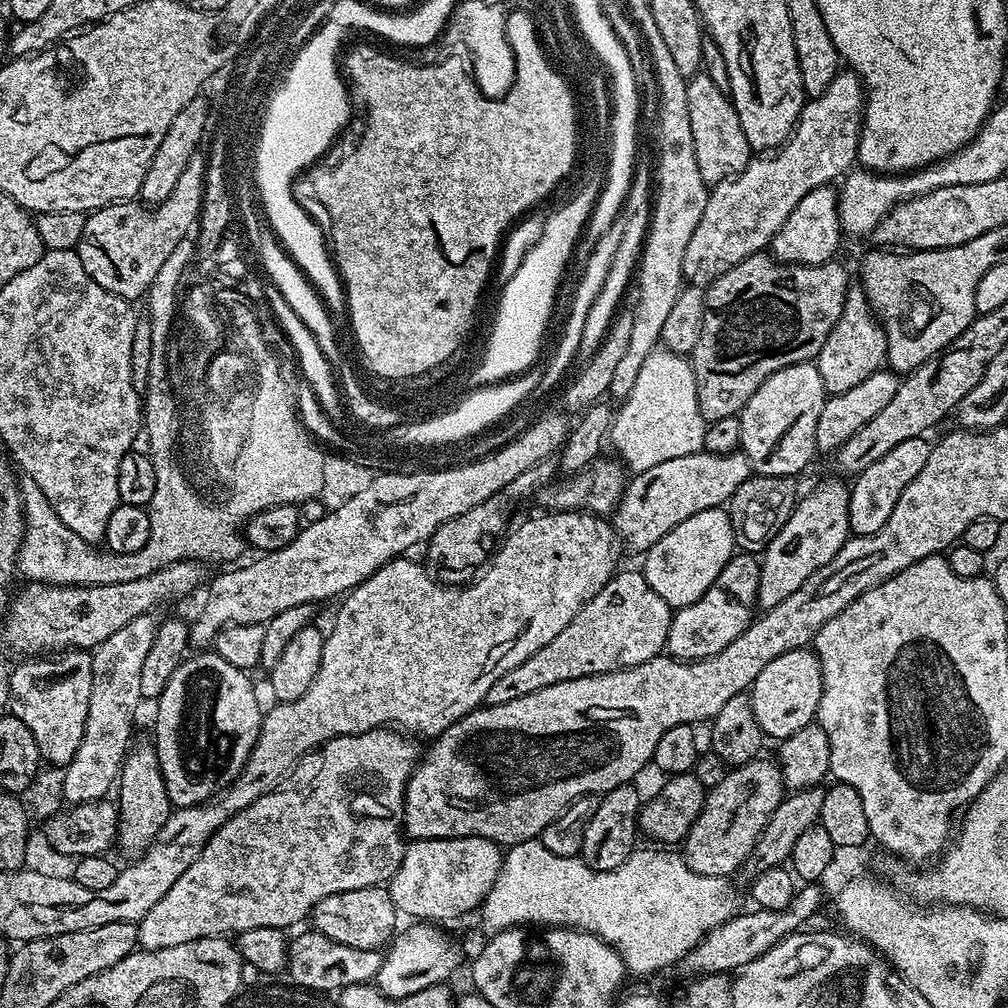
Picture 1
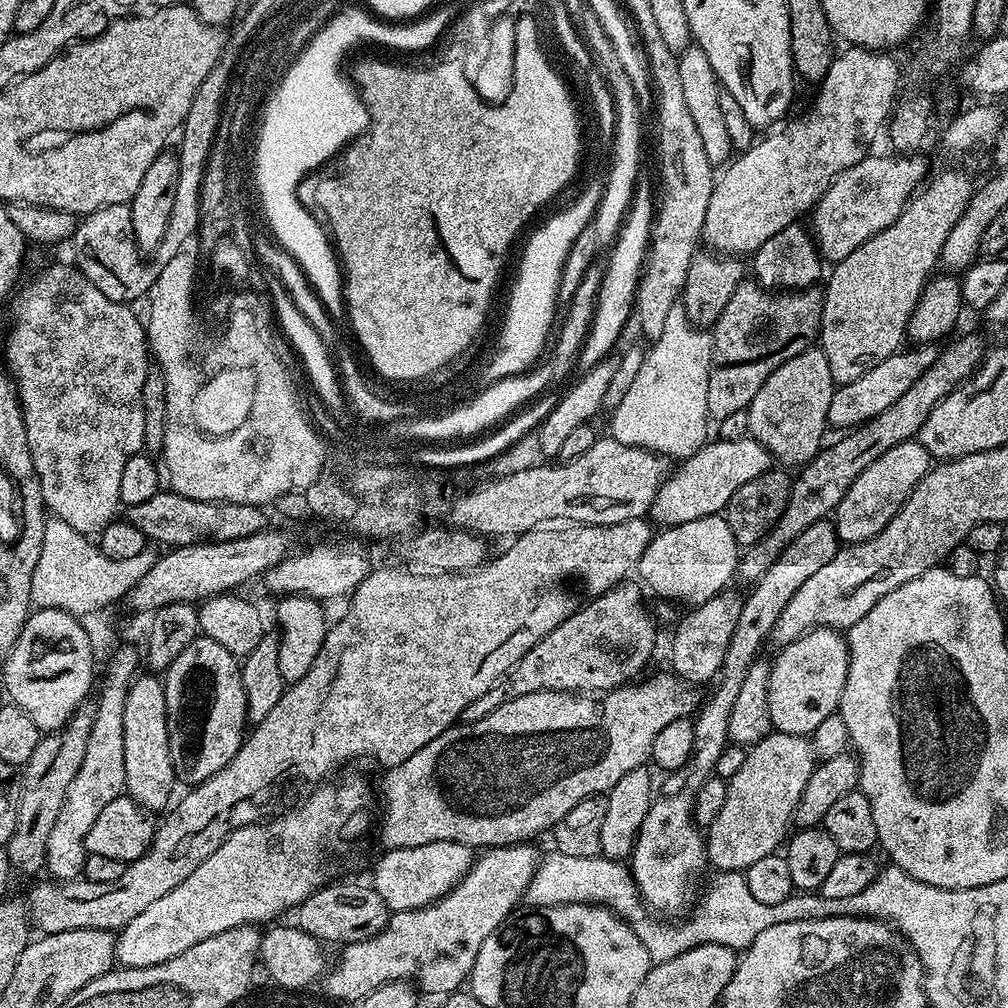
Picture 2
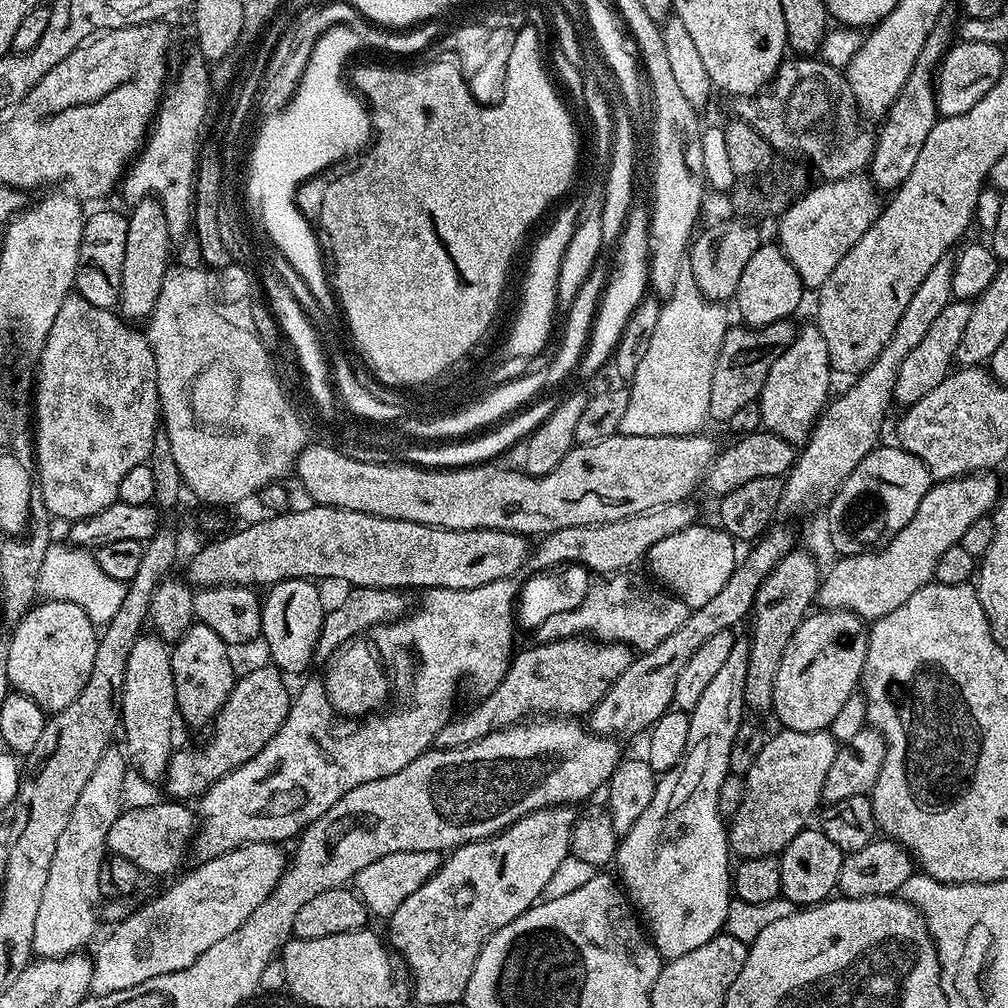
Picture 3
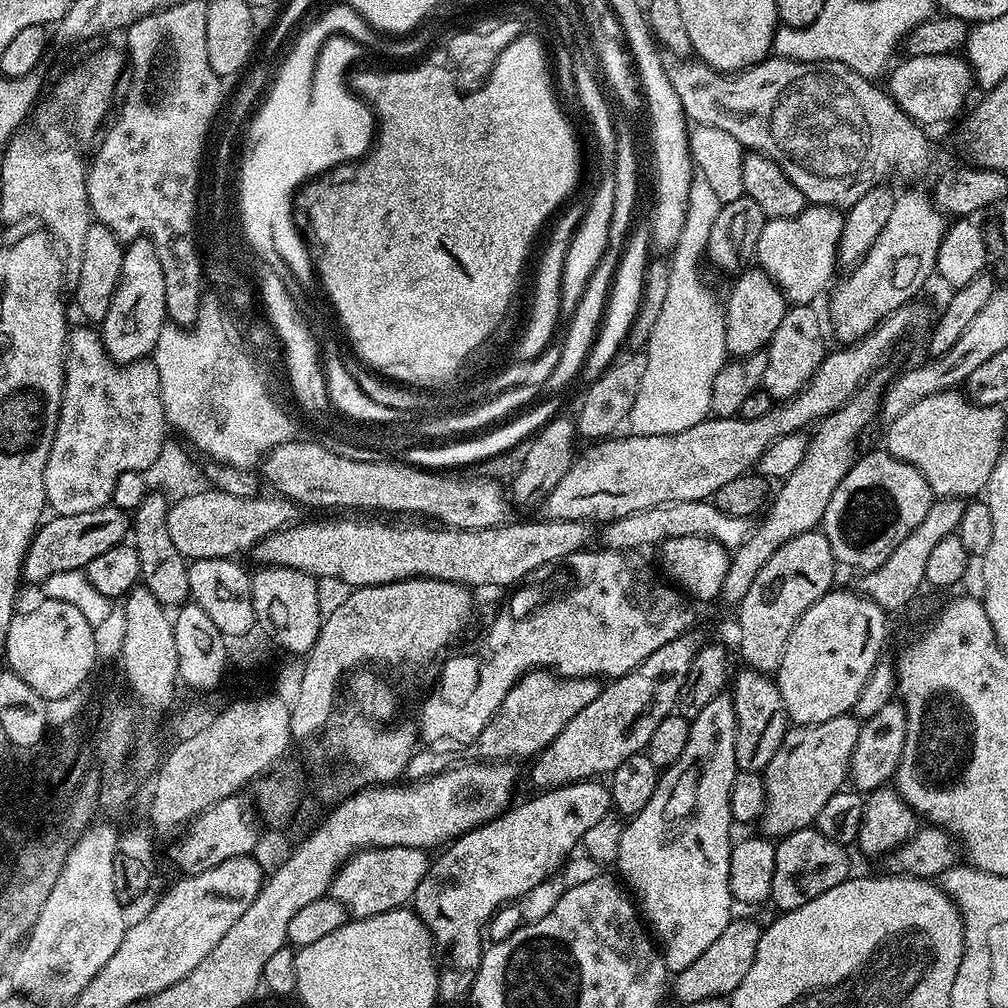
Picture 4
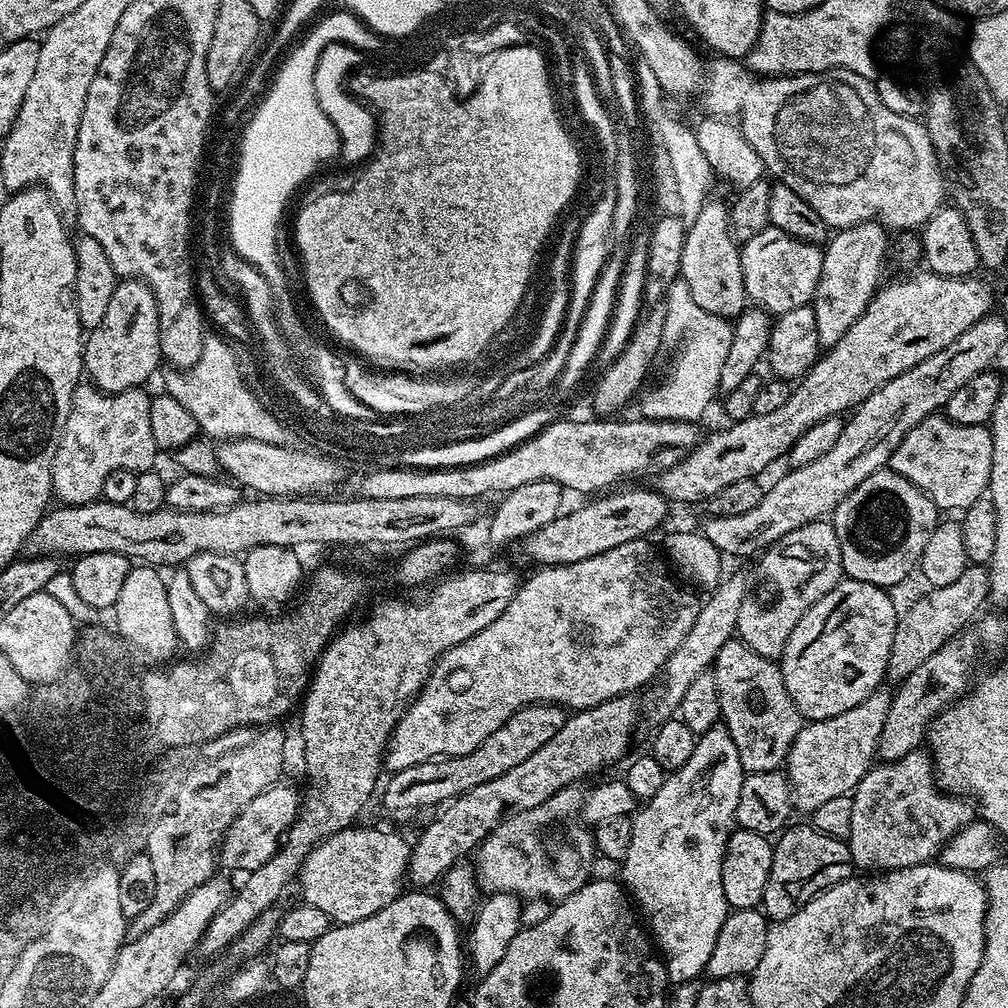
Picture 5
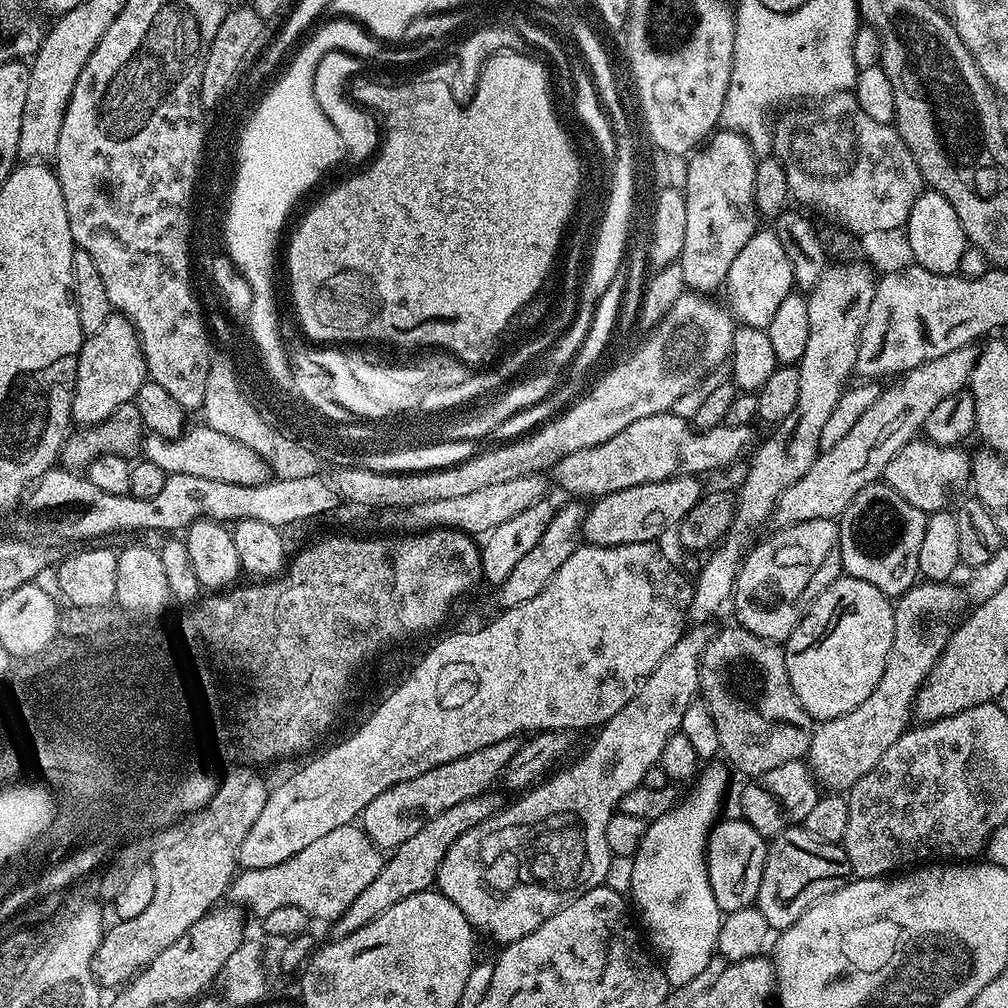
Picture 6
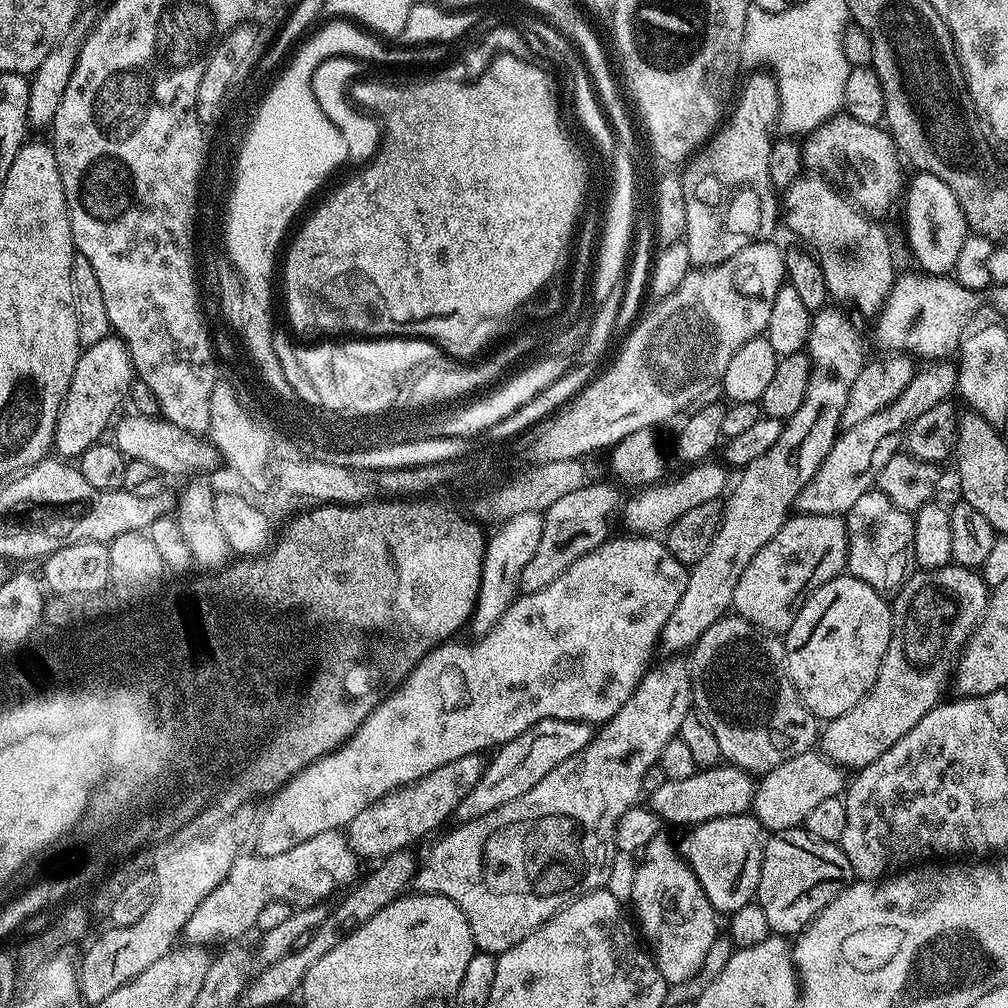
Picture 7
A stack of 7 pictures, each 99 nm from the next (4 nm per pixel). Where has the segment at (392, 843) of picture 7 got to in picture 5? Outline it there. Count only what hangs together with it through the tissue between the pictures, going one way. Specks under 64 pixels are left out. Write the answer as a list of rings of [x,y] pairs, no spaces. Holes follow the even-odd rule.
[[[527,704],[506,718],[506,722],[470,754],[427,760],[401,772],[392,772],[384,788],[384,808],[394,819],[404,820],[418,815],[420,808],[443,806],[466,790],[474,790],[474,786],[482,786],[482,782],[490,782],[490,778],[506,774],[506,770],[518,766],[518,762],[526,762],[534,750],[546,746],[546,742],[562,730],[565,719],[565,709],[559,704]]]

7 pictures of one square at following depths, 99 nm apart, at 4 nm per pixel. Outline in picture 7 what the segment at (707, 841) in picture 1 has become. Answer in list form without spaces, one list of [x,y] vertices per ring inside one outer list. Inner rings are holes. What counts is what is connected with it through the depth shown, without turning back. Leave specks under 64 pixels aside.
[[[953,562],[944,568],[926,568],[916,570],[895,593],[891,601],[892,633],[890,646],[886,646],[886,654],[882,658],[882,666],[878,670],[878,678],[868,693],[859,700],[846,714],[827,721],[818,736],[818,744],[828,759],[848,770],[865,768],[874,758],[882,758],[902,734],[910,734],[931,708],[941,703],[944,687],[954,680],[956,665],[960,654],[969,644],[972,633],[984,621],[988,609],[990,589],[979,571],[962,568]]]

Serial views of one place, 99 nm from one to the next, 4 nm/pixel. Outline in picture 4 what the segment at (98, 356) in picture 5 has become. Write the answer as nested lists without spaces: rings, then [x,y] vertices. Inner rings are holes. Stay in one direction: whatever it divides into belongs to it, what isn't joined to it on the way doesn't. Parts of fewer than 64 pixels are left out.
[[[147,238],[133,240],[124,248],[122,270],[110,298],[110,310],[106,310],[106,318],[98,328],[104,348],[115,364],[133,364],[135,360],[151,357],[167,320],[166,274],[156,244]]]

